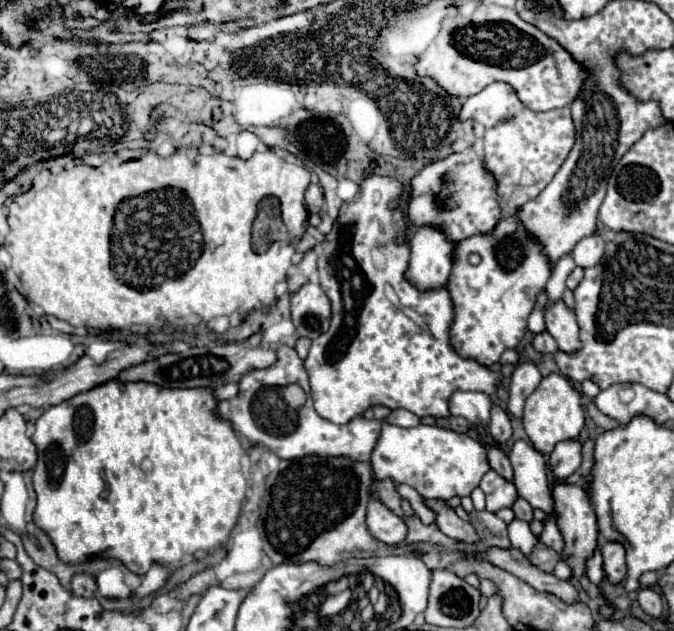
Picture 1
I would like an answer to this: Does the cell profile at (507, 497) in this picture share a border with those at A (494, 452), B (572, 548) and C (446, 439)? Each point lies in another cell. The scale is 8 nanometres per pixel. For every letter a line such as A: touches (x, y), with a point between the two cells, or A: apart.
A: touches (501, 475)
B: apart
C: touches (481, 477)

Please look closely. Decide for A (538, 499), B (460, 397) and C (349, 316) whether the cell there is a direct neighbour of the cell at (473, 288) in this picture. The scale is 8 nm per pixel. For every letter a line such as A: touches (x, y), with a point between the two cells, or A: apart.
A: apart
B: apart
C: touches (449, 339)

